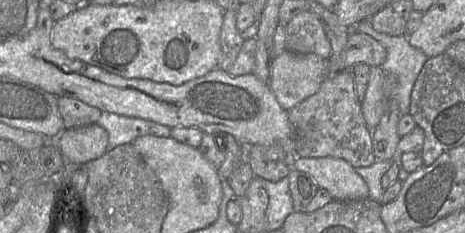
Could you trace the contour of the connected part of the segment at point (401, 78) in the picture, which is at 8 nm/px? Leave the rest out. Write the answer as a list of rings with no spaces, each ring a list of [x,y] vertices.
[[[370,19],[359,22],[357,31],[370,35],[386,48],[387,58],[381,67],[386,74],[397,77],[397,86],[389,99],[397,102],[400,116],[409,114],[412,89],[428,56],[410,44],[407,34],[392,36],[378,32]]]

